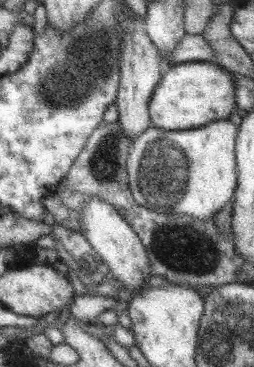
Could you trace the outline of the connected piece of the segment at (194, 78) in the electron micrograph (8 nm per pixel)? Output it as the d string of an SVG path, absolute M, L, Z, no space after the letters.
M188 62L164 68L160 83L149 103L152 125L163 130L186 130L226 119L237 109L234 92L237 83L231 71L212 62Z

